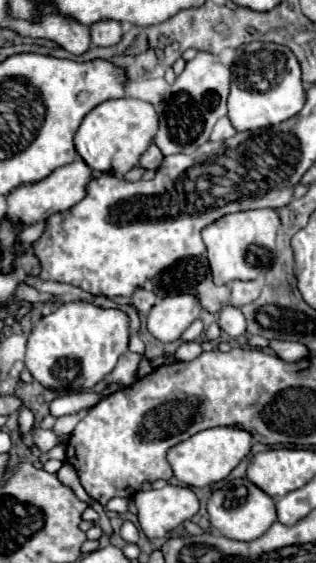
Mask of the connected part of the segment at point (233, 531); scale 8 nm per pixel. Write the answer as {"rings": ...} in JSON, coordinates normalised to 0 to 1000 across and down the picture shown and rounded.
{"rings":[[[753,849],[715,856],[696,870],[677,870],[671,885],[658,888],[658,920],[665,934],[684,938],[703,952],[791,963],[823,956],[873,927],[873,902],[867,888],[816,870],[816,863],[804,863],[785,849]]]}

